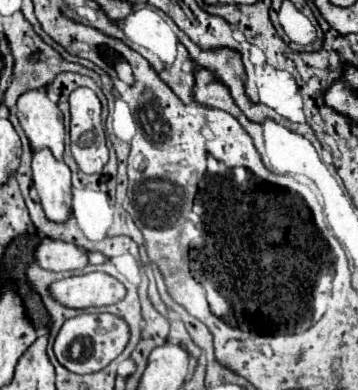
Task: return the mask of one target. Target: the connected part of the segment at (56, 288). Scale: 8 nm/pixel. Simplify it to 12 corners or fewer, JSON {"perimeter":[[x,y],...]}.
{"perimeter":[[106,272],[54,282],[64,306],[90,308],[120,302],[126,288]]}

